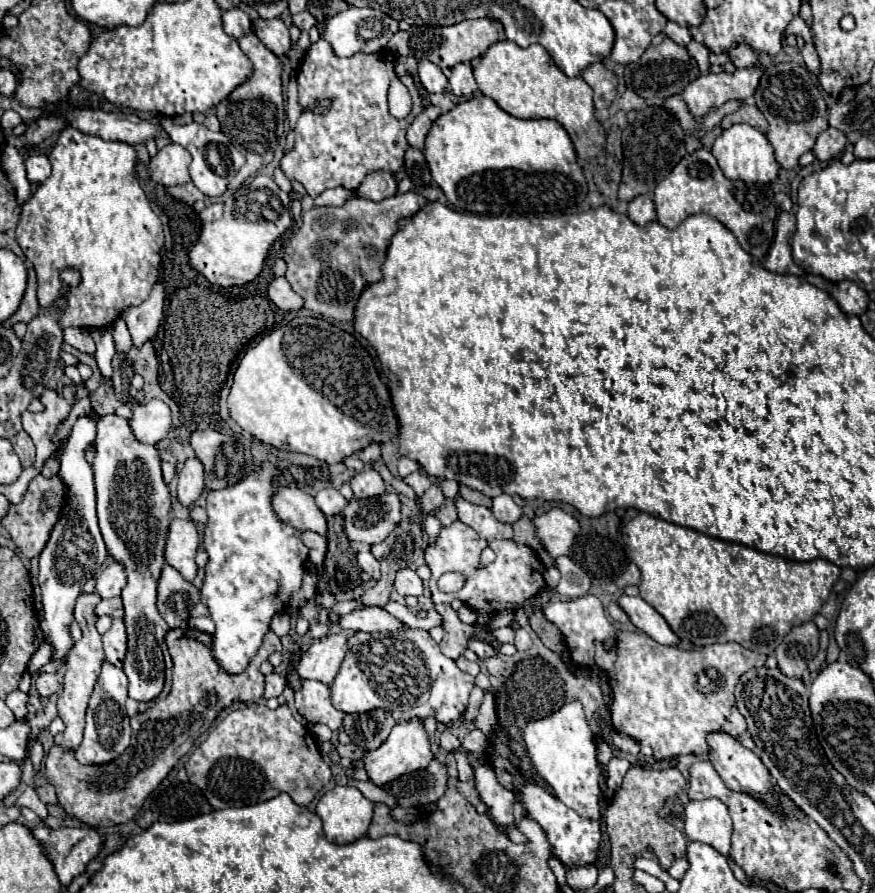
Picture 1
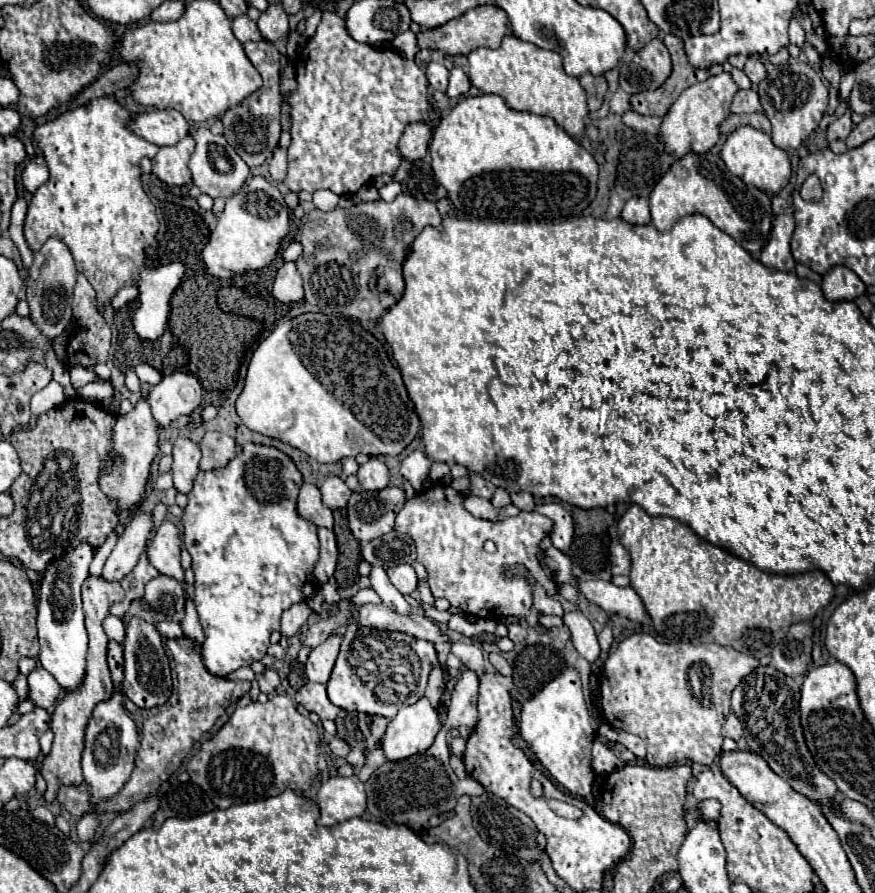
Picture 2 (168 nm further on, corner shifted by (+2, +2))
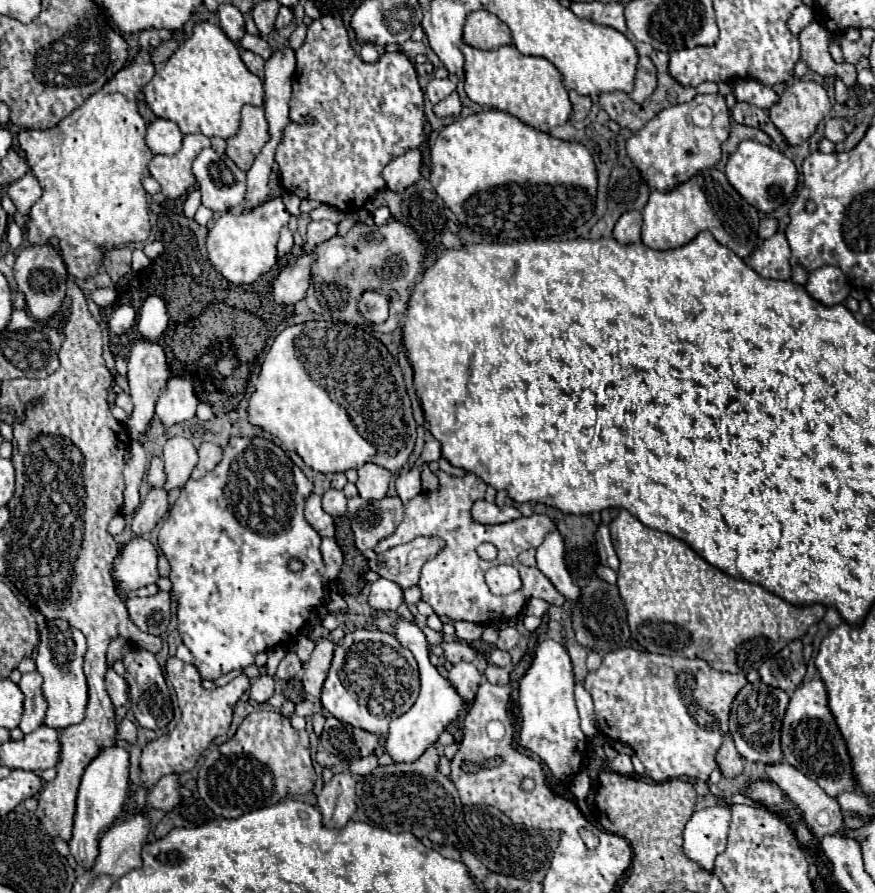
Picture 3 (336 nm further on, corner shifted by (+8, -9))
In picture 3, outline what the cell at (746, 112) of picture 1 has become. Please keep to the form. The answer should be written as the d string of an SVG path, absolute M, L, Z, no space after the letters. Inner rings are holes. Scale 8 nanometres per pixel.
M734 122L728 140L722 144L722 152L732 154L742 140L756 140L756 142L760 142L760 144L770 144L770 138L768 138L762 130L750 128L750 126L742 126L742 124L736 124L736 122Z

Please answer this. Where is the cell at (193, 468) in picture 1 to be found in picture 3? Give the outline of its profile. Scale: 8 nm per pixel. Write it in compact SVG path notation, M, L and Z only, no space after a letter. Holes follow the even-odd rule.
M174 436L164 446L164 462L166 462L166 492L174 488L184 488L190 472L198 462L196 448L190 440L182 436Z

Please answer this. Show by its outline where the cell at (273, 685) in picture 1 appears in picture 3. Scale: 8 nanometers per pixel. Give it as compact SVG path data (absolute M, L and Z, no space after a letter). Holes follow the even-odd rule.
M264 674L264 676L258 676L252 686L250 686L250 698L256 700L258 704L264 704L268 702L268 698L274 694L274 680Z

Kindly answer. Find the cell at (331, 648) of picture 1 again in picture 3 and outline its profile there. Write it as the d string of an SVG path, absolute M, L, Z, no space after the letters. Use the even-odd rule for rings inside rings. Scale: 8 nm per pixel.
M330 640L316 642L316 648L310 654L310 660L304 666L304 676L302 676L302 684L308 694L320 696L322 684L326 680L326 674L332 662L332 654L334 654L334 644Z

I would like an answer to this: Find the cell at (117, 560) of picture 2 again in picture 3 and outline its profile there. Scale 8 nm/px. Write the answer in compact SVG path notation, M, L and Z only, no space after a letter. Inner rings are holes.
M150 490L146 500L140 504L140 508L134 512L132 518L132 532L136 536L142 536L150 532L158 520L168 512L168 492L166 490Z

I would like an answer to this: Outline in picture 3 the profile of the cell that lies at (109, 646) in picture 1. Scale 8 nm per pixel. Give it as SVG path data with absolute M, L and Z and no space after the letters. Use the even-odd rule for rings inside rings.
M108 668L108 672L106 672L106 688L108 688L110 700L114 706L124 706L128 702L126 680L120 674L116 674L112 668Z

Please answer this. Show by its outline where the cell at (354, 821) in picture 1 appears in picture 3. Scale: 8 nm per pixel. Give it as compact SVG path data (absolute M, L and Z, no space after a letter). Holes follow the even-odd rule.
M350 772L334 774L334 778L324 784L318 796L318 810L322 814L322 824L326 828L344 828L356 812L354 778Z

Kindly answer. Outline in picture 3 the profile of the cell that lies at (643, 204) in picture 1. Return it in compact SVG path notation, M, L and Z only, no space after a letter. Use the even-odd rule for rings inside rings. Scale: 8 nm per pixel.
M638 210L626 212L618 218L618 222L614 226L614 238L620 244L640 242L640 228L642 228L642 214Z

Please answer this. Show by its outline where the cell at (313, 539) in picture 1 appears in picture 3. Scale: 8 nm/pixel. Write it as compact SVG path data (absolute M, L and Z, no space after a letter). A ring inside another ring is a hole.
M322 538L322 544L320 544L320 552L322 552L322 558L324 558L324 564L326 564L326 572L324 572L324 582L326 584L332 584L340 572L340 566L342 566L342 552L336 544L334 538Z

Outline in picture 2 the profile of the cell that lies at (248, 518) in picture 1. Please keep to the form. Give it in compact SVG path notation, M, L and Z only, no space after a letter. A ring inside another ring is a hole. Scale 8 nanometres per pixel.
M244 443L242 451L226 465L220 469L212 469L212 471L200 471L194 479L194 487L188 493L188 505L184 507L182 513L182 541L184 547L188 549L188 553L192 555L192 571L194 571L194 607L200 619L200 625L204 629L206 641L202 643L202 661L204 667L218 677L224 677L240 667L252 665L254 661L260 661L266 655L266 649L270 645L270 635L272 631L280 629L280 615L292 607L294 603L306 601L316 589L314 589L314 565L318 563L318 535L316 535L316 525L310 519L304 519L298 515L296 511L296 503L298 503L298 491L302 485L302 475L296 469L294 461L278 451L276 447L268 447L268 445L256 445L256 443Z

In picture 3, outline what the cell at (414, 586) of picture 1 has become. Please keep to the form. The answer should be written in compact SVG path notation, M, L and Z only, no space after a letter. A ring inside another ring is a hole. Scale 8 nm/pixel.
M378 578L372 584L370 590L370 598L368 598L370 606L376 610L386 610L386 612L394 612L402 602L404 602L404 590L400 584L386 580L386 578Z

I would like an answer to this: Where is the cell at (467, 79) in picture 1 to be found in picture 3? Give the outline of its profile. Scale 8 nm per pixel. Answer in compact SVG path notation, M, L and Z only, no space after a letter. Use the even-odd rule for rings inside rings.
M452 92L448 98L444 98L442 102L438 102L436 106L434 106L434 112L438 114L438 116L458 116L460 114L460 98L458 98L458 94L456 92Z

